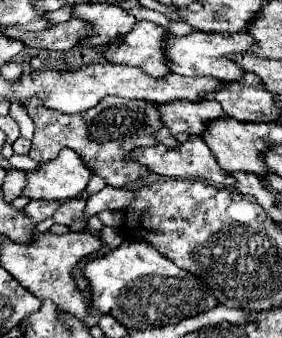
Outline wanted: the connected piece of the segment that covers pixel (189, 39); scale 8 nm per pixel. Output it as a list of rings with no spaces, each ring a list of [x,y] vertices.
[[[195,31],[185,37],[171,37],[167,41],[167,65],[177,75],[199,75],[201,73],[233,73],[233,75],[211,75],[221,81],[241,81],[245,71],[229,59],[235,51],[249,51],[255,45],[255,39],[249,33],[235,33],[235,35],[219,35],[219,33],[203,33]]]

